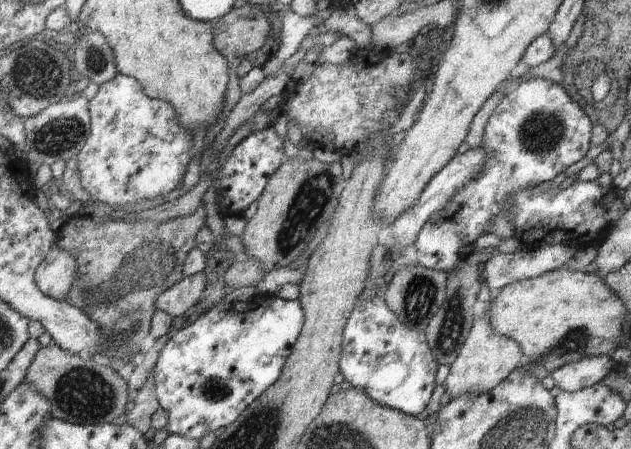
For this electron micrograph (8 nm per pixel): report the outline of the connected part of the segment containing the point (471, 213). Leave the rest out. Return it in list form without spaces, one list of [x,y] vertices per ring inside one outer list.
[[[530,79],[520,83],[513,91],[508,91],[500,101],[500,105],[494,109],[494,113],[488,119],[482,149],[486,149],[486,165],[482,167],[482,173],[476,177],[476,181],[470,181],[470,185],[462,187],[456,197],[450,199],[450,203],[444,205],[445,209],[436,211],[417,236],[415,242],[416,259],[423,267],[450,273],[456,269],[459,262],[473,250],[475,241],[481,235],[490,232],[492,219],[502,213],[502,203],[518,189],[539,186],[542,183],[552,181],[558,173],[564,173],[568,167],[580,161],[589,151],[593,126],[586,113],[577,103],[572,101],[566,89],[557,83],[547,79]]]

